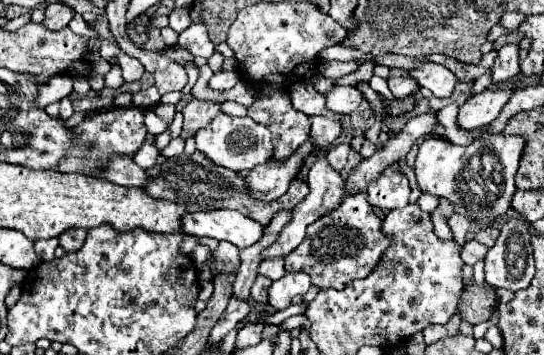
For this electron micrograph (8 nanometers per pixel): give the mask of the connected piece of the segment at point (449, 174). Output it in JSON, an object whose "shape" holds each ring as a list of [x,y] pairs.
{"shape":[[[482,135],[470,145],[456,145],[446,139],[428,137],[420,145],[416,157],[416,179],[424,193],[446,197],[454,203],[456,213],[470,215],[474,223],[488,225],[492,219],[506,215],[512,195],[516,193],[516,171],[524,153],[526,141],[520,135]]]}

